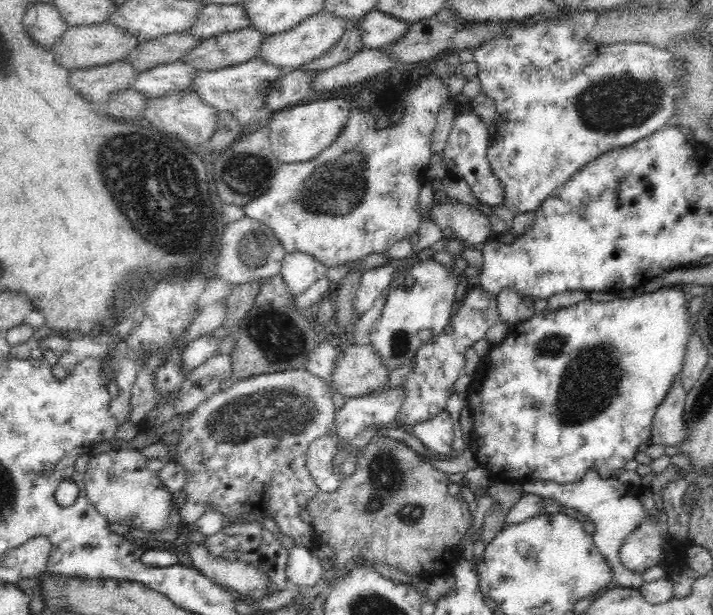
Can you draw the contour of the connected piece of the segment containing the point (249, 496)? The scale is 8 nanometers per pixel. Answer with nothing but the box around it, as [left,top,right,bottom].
[172,368,338,549]

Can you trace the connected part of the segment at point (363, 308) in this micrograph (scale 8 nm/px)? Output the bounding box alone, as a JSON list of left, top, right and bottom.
[355,263,400,315]

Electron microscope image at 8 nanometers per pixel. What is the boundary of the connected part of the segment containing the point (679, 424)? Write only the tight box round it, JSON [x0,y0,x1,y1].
[650,379,688,447]

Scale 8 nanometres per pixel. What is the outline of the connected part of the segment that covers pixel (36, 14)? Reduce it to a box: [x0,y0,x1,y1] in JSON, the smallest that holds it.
[23,1,69,51]

